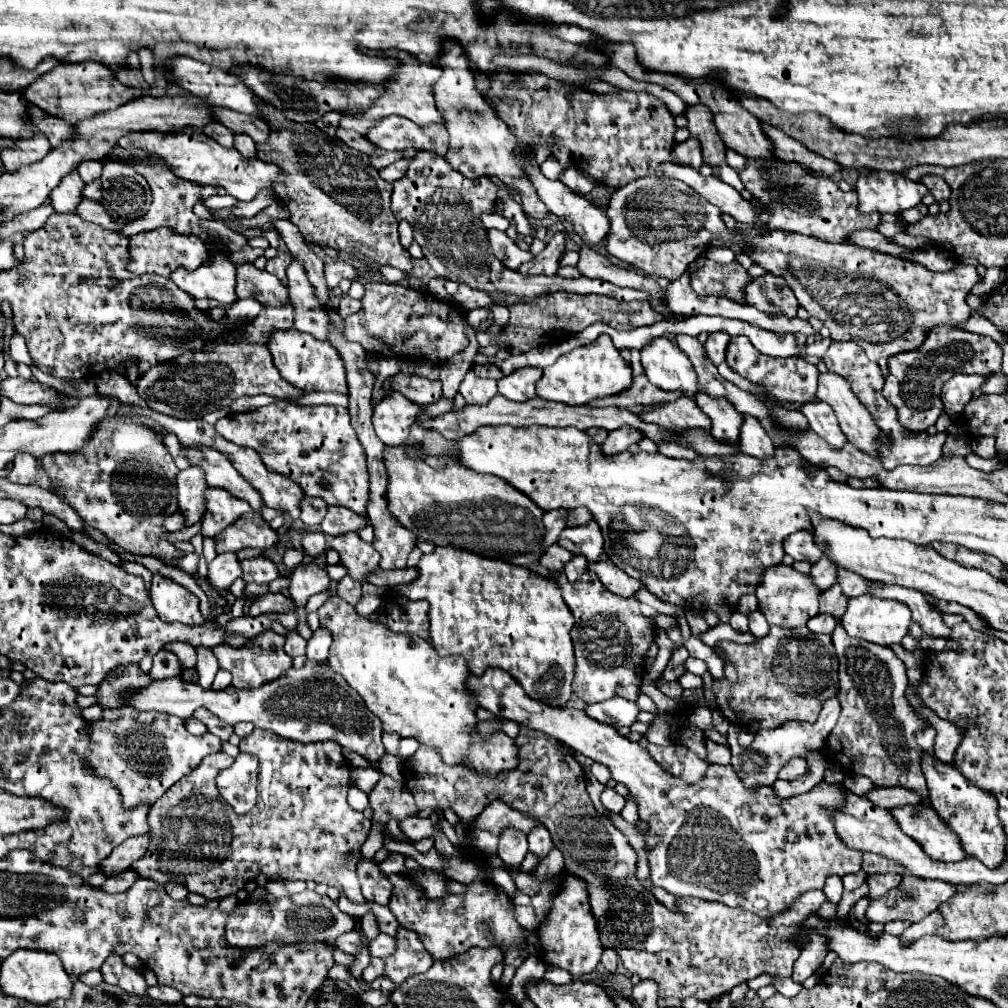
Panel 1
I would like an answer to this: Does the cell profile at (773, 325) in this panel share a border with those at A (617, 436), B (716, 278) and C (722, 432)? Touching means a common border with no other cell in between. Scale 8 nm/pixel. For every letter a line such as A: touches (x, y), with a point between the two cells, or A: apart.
A: apart
B: touches (711, 296)
C: apart

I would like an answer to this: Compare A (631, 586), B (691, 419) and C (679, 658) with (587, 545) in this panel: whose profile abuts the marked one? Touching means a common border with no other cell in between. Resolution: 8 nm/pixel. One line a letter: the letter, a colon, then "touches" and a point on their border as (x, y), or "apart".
A: touches (596, 560)
B: apart
C: apart

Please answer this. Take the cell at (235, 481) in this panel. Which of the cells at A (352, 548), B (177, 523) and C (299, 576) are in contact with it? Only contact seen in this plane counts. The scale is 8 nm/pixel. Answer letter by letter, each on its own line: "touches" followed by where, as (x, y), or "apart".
A: apart
B: apart
C: apart

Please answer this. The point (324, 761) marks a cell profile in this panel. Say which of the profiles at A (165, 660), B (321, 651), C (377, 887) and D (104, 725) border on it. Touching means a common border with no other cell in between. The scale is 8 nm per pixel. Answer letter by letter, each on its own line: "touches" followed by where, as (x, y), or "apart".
A: apart
B: apart
C: touches (359, 880)
D: touches (179, 780)

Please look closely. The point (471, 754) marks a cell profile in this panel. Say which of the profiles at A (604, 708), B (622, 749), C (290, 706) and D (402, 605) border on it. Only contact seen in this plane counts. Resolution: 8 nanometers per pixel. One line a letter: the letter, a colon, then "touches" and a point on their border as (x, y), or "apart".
A: apart
B: touches (471, 691)
C: touches (357, 694)
D: touches (397, 632)

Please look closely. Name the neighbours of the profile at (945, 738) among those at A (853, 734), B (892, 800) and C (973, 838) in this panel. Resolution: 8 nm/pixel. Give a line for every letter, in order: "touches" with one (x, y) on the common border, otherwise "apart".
A: touches (922, 719)
B: apart
C: touches (942, 761)

